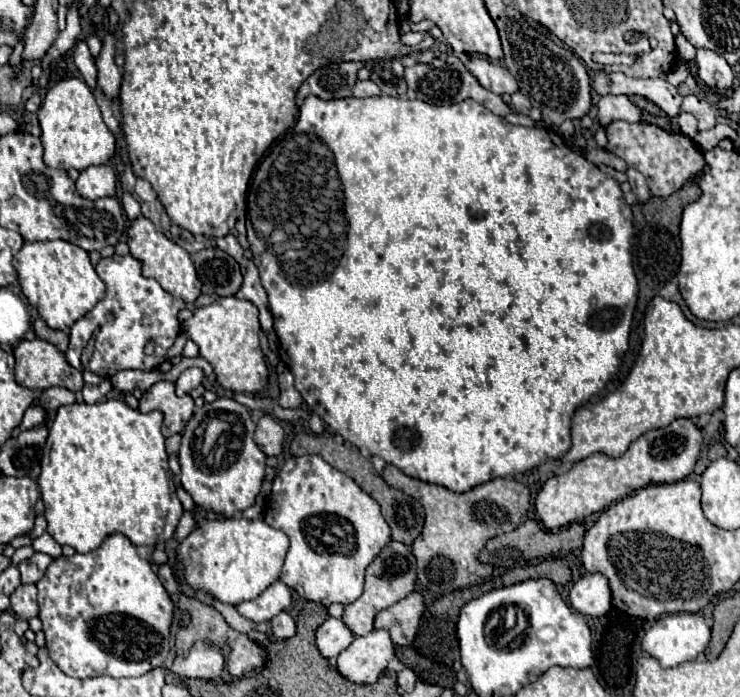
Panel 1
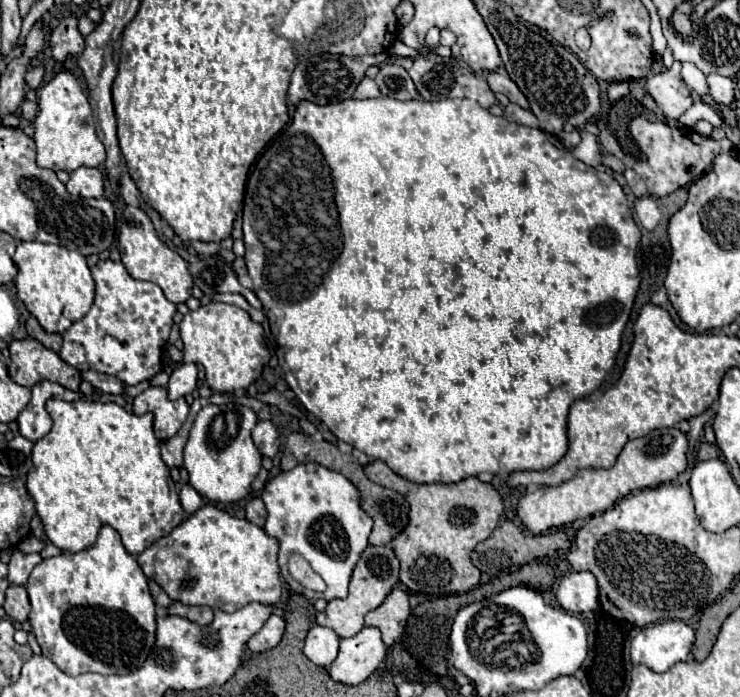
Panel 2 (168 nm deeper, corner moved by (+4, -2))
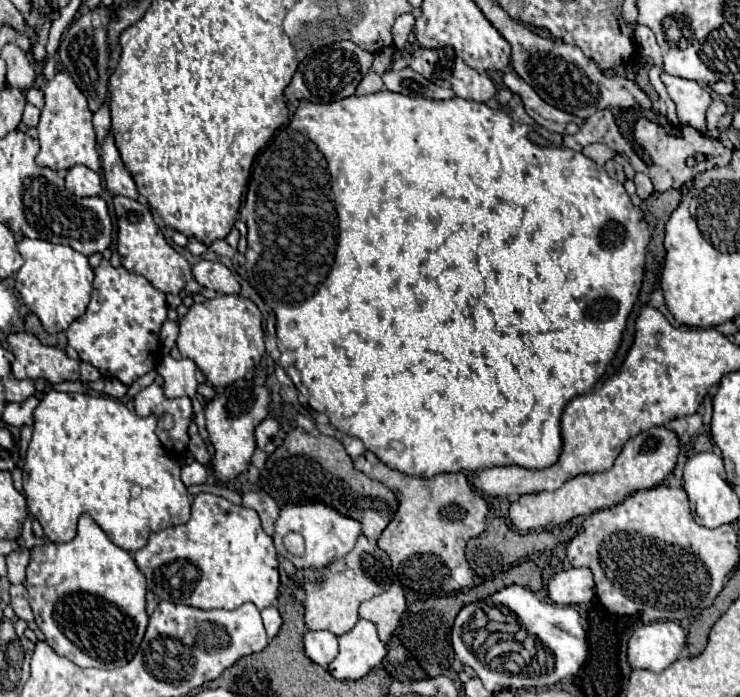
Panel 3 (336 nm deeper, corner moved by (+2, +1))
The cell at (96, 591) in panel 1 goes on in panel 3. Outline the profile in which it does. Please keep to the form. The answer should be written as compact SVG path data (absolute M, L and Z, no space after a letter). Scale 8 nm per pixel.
M89 515L79 517L77 535L69 543L47 541L31 549L25 587L29 593L35 623L45 633L47 643L59 655L75 661L75 665L117 669L123 667L135 655L135 649L143 639L149 621L145 613L145 577L143 573L139 573L139 567L135 565L133 557L125 549L111 543L111 539Z

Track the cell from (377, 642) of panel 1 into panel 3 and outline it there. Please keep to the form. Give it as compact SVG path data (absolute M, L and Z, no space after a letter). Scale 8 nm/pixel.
M359 619L357 625L339 637L339 655L329 665L329 673L339 681L355 681L377 667L387 655L371 621Z

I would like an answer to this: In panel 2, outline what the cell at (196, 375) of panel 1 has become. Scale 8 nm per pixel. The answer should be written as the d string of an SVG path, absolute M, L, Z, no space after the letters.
M183 364L181 368L175 368L171 372L171 378L167 384L169 400L183 398L191 394L195 388L197 388L197 366L195 364Z

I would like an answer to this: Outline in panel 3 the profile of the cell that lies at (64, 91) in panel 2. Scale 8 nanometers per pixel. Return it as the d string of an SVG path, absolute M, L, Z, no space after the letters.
M59 71L51 81L47 81L43 93L45 93L45 107L41 109L41 121L37 125L41 145L41 151L35 159L37 165L59 171L71 169L73 165L81 163L93 171L99 171L101 159L95 145L95 129L91 123L93 113L87 109L87 99L77 89L73 79L65 71Z

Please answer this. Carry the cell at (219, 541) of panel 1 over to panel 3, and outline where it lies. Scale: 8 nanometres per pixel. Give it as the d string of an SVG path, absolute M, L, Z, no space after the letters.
M199 493L193 501L195 507L191 507L191 519L185 525L151 533L147 545L135 551L133 559L147 579L147 589L163 601L197 609L237 609L249 601L263 611L273 605L279 591L279 563L273 539L263 531L259 515L253 509L233 505L213 493Z

